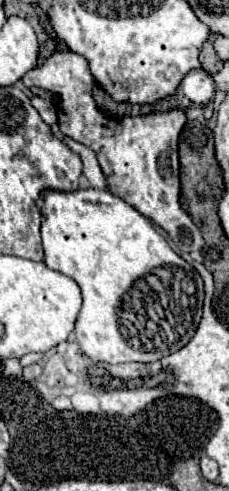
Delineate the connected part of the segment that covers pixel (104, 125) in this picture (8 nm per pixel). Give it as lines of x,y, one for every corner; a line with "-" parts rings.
55,51
49,59
45,59
45,63
41,67
31,69
25,77
23,77
25,85
37,85
41,89
47,89
51,93
57,95
59,103
57,103
58,125
61,133
65,133
67,137
91,147
97,157
99,157
99,165
107,177
107,185
109,191
115,193
117,197
121,197
123,201
127,201
131,207
135,207
139,213
143,213
147,219
153,219
161,229
165,229
169,233
169,237
179,245
181,251
199,251
203,247
203,237
199,233
199,229
195,227
195,223
191,221
191,217
181,209
179,205
179,157
177,157
177,141
179,141
179,133
187,121
185,113
181,109
171,109
171,111
157,111
157,113
149,113
149,115
139,115
139,117
123,117
116,119
103,115
97,109
97,103
93,101
93,75
89,71
89,63
83,55
77,55
73,51

